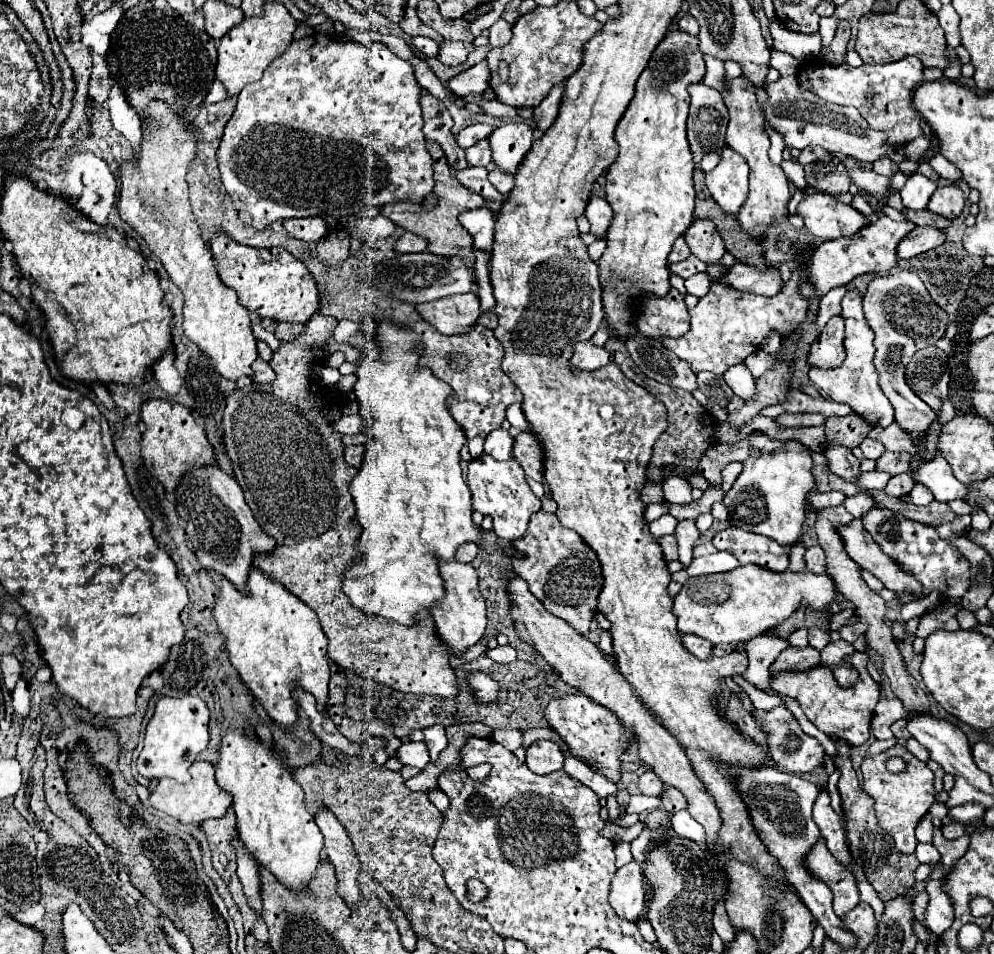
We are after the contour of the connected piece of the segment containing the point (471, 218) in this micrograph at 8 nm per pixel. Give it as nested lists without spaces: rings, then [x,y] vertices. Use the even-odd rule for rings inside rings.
[[[488,208],[464,212],[460,214],[460,224],[472,234],[474,248],[490,256],[492,240],[494,240],[494,212]]]

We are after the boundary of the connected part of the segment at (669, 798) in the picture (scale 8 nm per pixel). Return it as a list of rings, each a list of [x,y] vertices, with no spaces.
[[[668,786],[666,790],[662,790],[660,800],[662,800],[662,808],[668,810],[670,814],[672,814],[674,810],[686,808],[686,798],[682,796],[680,790],[676,790],[676,788],[672,788],[672,786]]]

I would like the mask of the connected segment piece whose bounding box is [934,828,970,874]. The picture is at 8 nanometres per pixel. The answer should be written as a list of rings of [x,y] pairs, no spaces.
[[[934,828],[934,848],[942,854],[946,874],[950,874],[954,870],[958,860],[966,854],[968,846],[970,846],[970,836],[968,834],[962,836],[962,838],[956,838],[956,840],[948,840],[948,838],[942,836],[940,828]]]

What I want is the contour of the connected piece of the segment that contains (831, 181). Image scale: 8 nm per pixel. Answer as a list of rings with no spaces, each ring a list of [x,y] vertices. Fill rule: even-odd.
[[[826,158],[826,160],[818,160],[812,162],[808,166],[804,166],[806,170],[806,182],[816,188],[822,194],[830,194],[830,196],[838,196],[838,194],[846,194],[848,186],[850,186],[850,176],[846,172],[846,166],[842,166],[842,162],[838,158]]]

